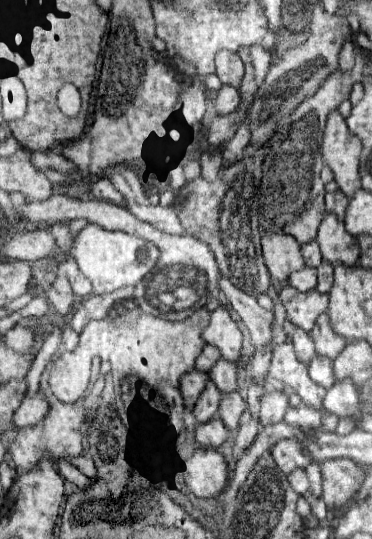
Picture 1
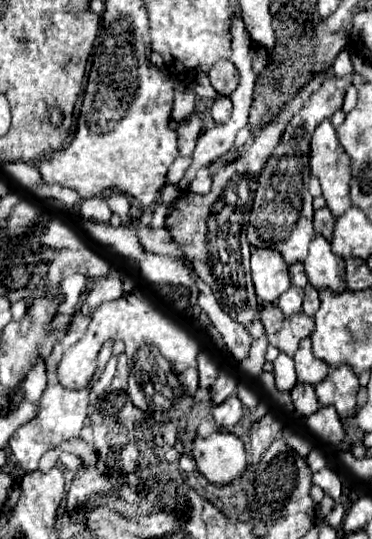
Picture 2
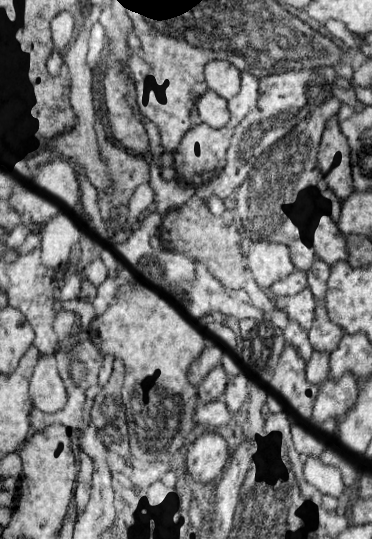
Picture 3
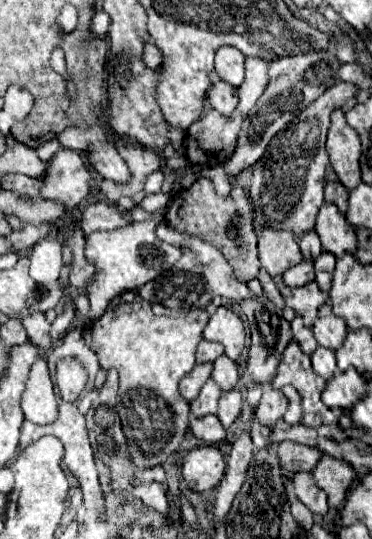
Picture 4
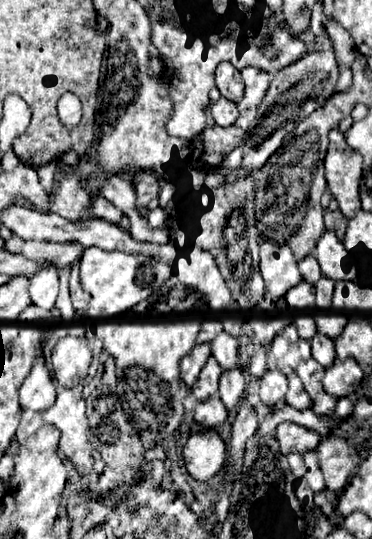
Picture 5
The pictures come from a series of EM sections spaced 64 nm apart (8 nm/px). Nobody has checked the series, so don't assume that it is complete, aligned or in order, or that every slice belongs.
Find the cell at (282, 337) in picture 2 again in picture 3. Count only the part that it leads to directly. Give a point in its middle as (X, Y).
(301, 307)

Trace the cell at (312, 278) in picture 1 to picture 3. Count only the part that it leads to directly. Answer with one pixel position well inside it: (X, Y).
(295, 283)

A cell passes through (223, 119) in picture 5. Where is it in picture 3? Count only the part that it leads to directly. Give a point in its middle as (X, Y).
(214, 111)

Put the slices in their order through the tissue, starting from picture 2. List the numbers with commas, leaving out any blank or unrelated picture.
2, 1, 5, 4, 3

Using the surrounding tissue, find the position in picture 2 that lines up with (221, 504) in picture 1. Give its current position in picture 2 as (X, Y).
(234, 487)

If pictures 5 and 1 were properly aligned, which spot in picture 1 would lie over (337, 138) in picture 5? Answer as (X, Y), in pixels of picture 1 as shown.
(338, 120)

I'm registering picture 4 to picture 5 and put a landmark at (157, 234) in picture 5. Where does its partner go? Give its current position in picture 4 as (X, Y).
(158, 216)

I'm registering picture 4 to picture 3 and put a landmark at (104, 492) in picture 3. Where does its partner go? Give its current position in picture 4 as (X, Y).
(98, 502)

